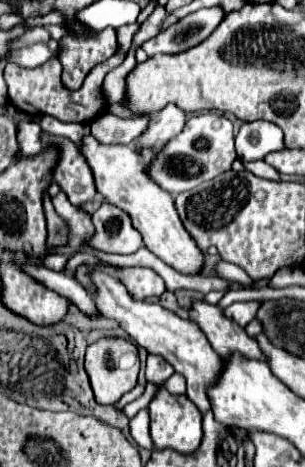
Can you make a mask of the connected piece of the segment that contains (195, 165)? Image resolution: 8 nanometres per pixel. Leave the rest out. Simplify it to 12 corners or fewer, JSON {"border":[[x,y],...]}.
{"border":[[193,115],[147,173],[183,193],[229,171],[231,121]]}

